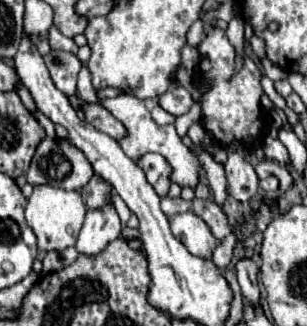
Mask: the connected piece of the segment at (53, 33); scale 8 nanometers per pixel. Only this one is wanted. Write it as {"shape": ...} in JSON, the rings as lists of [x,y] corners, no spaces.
{"shape":[[[56,26],[50,28],[48,42],[50,42],[50,48],[52,48],[52,50],[66,50],[66,52],[72,52],[72,54],[78,52],[78,46],[74,44],[74,40],[72,40],[72,38],[66,38],[64,34],[60,34]]]}

